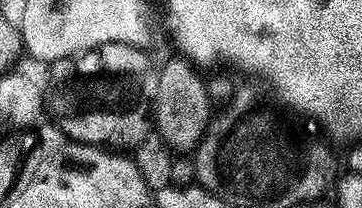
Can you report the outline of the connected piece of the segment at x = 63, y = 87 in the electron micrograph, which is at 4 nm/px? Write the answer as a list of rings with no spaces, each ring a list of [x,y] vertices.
[[[110,41],[107,45],[89,49],[87,53],[53,62],[49,66],[46,85],[44,81],[44,105],[48,117],[50,113],[49,120],[81,145],[97,145],[111,151],[126,151],[138,145],[152,129],[152,102],[158,82],[158,69],[146,52],[137,45]]]

